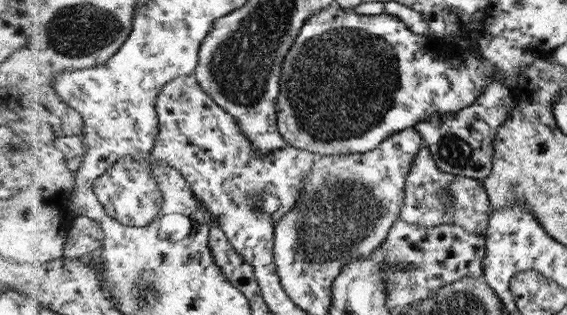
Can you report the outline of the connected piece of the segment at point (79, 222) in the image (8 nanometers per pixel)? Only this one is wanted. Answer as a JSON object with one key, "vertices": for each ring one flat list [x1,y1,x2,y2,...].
{"vertices":[[79,216,69,232,68,244,65,248,66,256,78,258,102,249,105,238,105,230,96,219]]}

